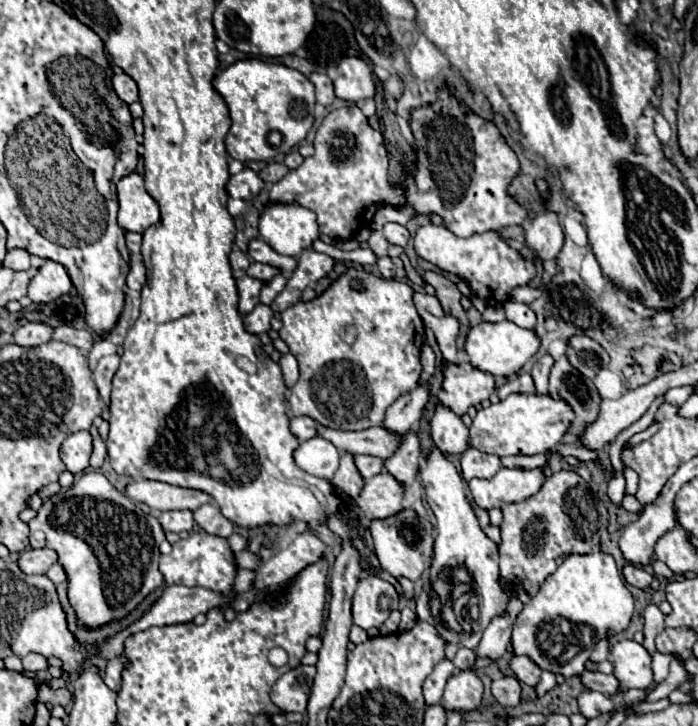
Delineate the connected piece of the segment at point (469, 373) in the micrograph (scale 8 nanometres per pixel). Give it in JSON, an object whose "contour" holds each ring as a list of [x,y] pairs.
{"contour":[[[448,363],[444,367],[444,381],[438,393],[442,405],[448,405],[456,415],[464,415],[470,405],[480,405],[494,391],[494,377],[470,363]]]}

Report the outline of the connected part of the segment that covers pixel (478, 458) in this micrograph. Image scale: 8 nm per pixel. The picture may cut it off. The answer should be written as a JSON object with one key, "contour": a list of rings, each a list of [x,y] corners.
{"contour":[[[466,449],[462,455],[462,475],[466,481],[470,481],[472,477],[480,477],[480,479],[490,479],[500,471],[502,463],[500,457],[496,455],[488,455],[488,453],[480,453],[476,449]]]}

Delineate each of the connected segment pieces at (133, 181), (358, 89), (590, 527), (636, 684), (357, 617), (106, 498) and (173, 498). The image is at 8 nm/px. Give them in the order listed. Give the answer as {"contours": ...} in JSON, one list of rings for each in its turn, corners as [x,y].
{"contours":[[[[130,173],[116,183],[118,195],[118,225],[124,231],[144,233],[150,225],[160,219],[158,205],[152,201],[144,187],[144,179],[138,173]]],[[[344,57],[338,63],[338,77],[334,79],[336,97],[346,101],[360,101],[374,97],[374,77],[368,63],[360,57]]],[[[558,471],[546,477],[540,491],[524,501],[502,505],[504,521],[500,525],[502,543],[500,543],[500,577],[502,579],[522,579],[522,591],[536,595],[544,579],[556,571],[560,559],[572,553],[590,553],[594,545],[600,543],[600,529],[608,527],[608,511],[598,493],[594,493],[588,483],[574,471]]],[[[618,641],[610,651],[610,661],[614,665],[614,677],[620,687],[618,693],[628,689],[644,689],[652,685],[652,657],[648,651],[636,641]]],[[[374,575],[364,577],[360,579],[352,601],[354,623],[362,629],[380,627],[388,619],[390,609],[398,609],[398,601],[400,595],[392,583]]],[[[86,471],[70,489],[46,499],[28,527],[32,547],[50,547],[58,553],[60,563],[68,573],[68,599],[84,627],[100,627],[112,619],[128,615],[148,593],[164,583],[164,577],[158,571],[158,547],[166,535],[158,517],[140,511],[130,497],[118,491],[98,471]]],[[[148,479],[130,483],[126,491],[134,501],[142,501],[156,511],[170,511],[170,509],[194,511],[204,503],[212,503],[212,497],[204,491],[184,489],[184,487],[176,487],[160,481],[148,481]]]]}

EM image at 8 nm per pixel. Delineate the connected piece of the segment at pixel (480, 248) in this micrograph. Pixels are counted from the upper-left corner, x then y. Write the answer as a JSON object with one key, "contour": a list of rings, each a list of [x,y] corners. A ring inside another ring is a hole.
{"contour":[[[428,223],[416,231],[414,247],[422,259],[438,265],[448,273],[466,279],[472,291],[478,297],[486,299],[486,303],[492,307],[504,305],[508,301],[510,291],[516,285],[528,285],[528,281],[536,275],[534,263],[522,259],[520,253],[510,245],[506,245],[506,241],[496,231],[486,231],[482,235],[470,235],[470,237],[456,237],[444,225]]]}

